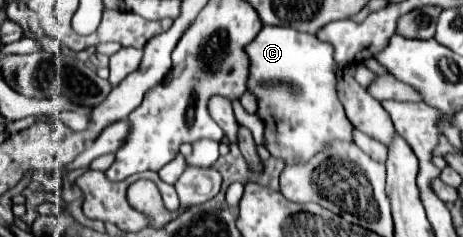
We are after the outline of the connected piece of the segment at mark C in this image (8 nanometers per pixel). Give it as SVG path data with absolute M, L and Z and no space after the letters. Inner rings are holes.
M263 26L245 52L249 56L247 92L257 98L257 116L265 124L263 146L273 158L283 160L285 166L305 164L331 142L353 142L353 126L335 90L331 44L287 26Z

